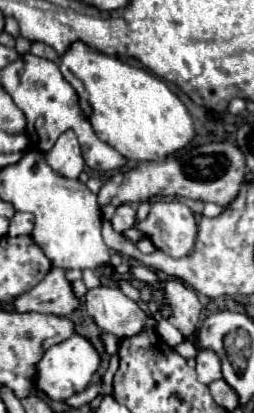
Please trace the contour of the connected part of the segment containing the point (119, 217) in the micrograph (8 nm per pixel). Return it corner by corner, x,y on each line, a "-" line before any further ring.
126,203
126,205
120,205
120,207
116,209
116,213
114,213
114,217
112,217
110,223
112,223
112,227
114,227
118,233
134,227
134,225
136,225
136,209
130,207
128,203

